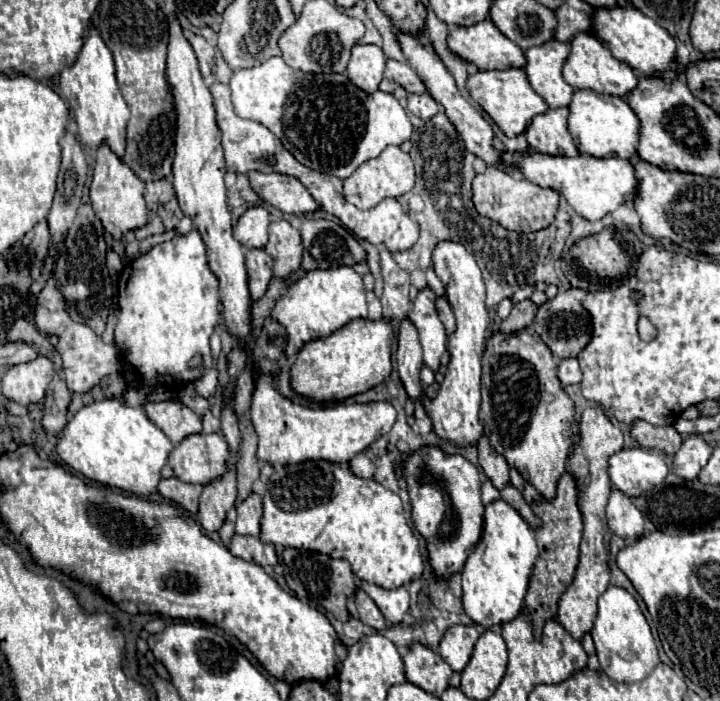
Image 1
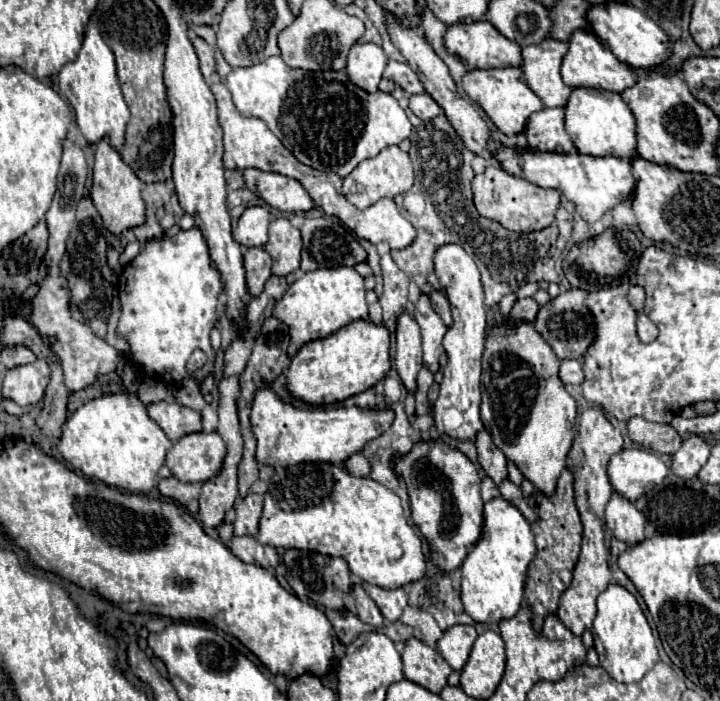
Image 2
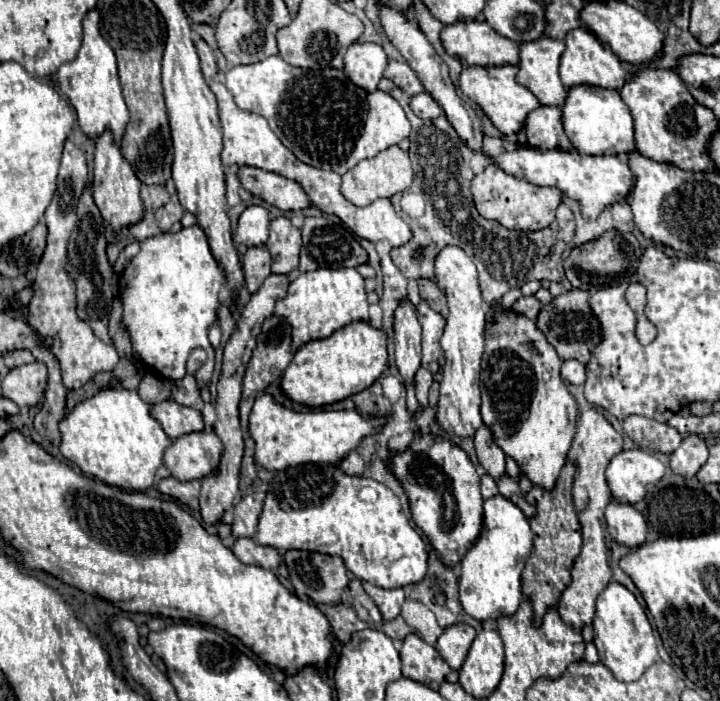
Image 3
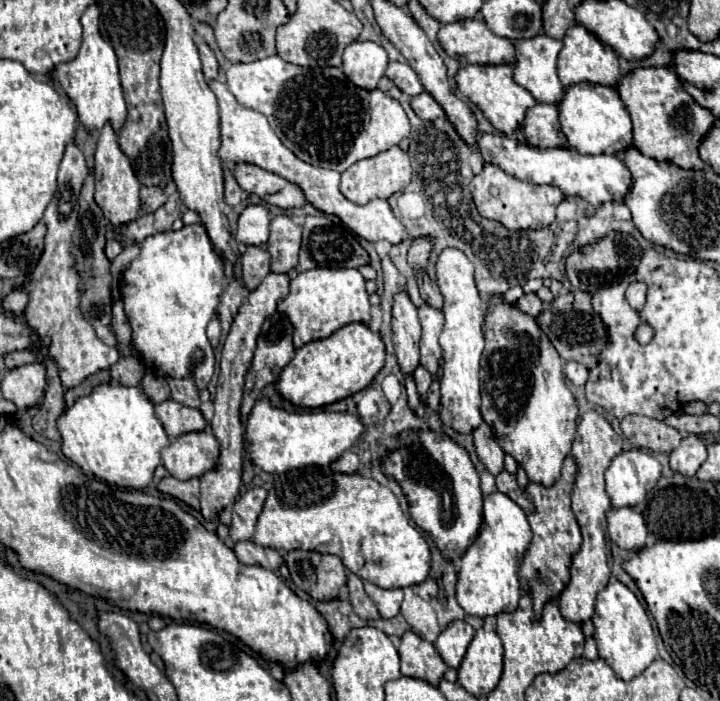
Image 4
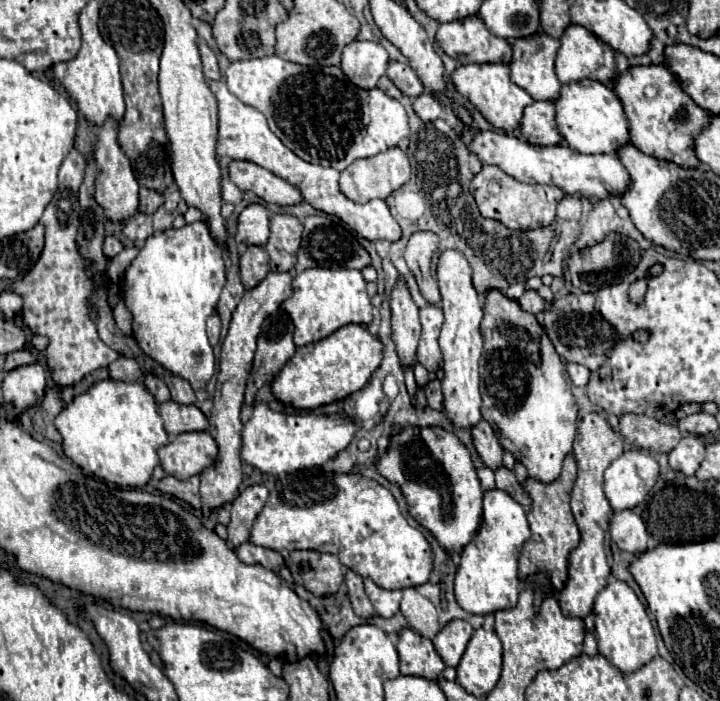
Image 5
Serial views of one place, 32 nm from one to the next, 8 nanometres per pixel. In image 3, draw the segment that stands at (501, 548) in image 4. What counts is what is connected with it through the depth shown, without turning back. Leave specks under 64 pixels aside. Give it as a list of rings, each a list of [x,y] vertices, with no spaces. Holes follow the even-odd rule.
[[[500,494],[484,502],[482,532],[460,564],[462,574],[460,574],[458,590],[460,590],[460,604],[466,614],[470,614],[478,622],[486,622],[486,620],[498,620],[500,616],[512,616],[518,610],[522,602],[522,570],[528,556],[532,554],[532,544],[534,544],[534,534],[530,530],[530,522],[518,506],[514,506],[510,500],[506,500]]]

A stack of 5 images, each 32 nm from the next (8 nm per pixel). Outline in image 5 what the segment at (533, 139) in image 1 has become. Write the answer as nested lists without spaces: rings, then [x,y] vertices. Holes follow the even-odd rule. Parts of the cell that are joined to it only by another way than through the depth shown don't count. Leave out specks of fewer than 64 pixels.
[[[534,102],[524,110],[520,124],[522,136],[536,146],[556,146],[564,142],[556,128],[556,110],[552,102]]]

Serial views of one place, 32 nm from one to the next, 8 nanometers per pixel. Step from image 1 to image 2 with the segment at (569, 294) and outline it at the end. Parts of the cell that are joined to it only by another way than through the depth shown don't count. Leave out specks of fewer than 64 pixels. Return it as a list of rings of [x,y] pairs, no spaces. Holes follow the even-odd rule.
[[[570,288],[562,294],[558,294],[556,298],[552,298],[548,304],[540,306],[538,316],[534,320],[536,332],[540,332],[540,336],[552,346],[556,356],[562,360],[564,358],[580,360],[584,356],[586,348],[594,342],[594,318],[590,314],[590,310],[584,306],[584,300],[586,300],[584,290]]]

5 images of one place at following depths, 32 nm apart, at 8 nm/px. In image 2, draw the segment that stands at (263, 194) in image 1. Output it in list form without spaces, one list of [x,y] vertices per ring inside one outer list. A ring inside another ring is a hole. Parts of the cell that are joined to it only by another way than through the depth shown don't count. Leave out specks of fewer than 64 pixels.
[[[250,168],[244,170],[244,180],[256,196],[282,212],[308,212],[316,208],[304,186],[294,178]]]

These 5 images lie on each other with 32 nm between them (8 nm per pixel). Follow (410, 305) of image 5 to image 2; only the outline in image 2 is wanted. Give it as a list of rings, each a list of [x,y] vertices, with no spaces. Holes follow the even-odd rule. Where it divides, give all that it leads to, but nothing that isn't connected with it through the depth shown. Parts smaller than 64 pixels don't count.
[[[402,312],[400,318],[398,318],[398,328],[396,328],[396,370],[398,370],[406,390],[410,394],[416,394],[416,390],[418,390],[416,376],[418,376],[418,370],[420,370],[420,328],[414,322],[410,312]]]

